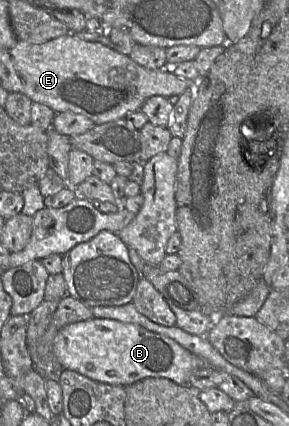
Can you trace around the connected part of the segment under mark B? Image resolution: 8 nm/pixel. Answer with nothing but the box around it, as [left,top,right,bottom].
[53,317,210,386]

